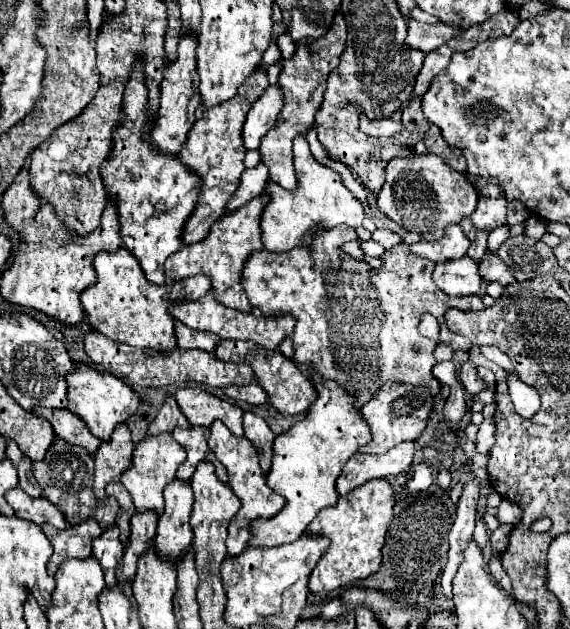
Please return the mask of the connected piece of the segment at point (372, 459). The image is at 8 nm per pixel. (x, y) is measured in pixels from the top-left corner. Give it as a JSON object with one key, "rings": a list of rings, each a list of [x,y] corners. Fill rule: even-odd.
{"rings":[[[408,441],[402,445],[396,445],[390,449],[390,453],[384,455],[364,455],[356,453],[346,463],[346,469],[340,473],[336,481],[336,489],[340,495],[348,495],[352,489],[364,485],[370,479],[384,479],[390,475],[398,475],[402,471],[408,471],[414,461],[416,441]]]}

